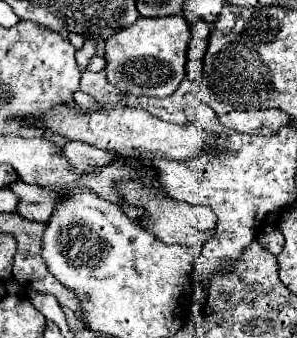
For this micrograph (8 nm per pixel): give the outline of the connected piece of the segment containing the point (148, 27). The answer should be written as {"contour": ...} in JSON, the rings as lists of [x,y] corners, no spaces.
{"contour":[[[183,16],[139,18],[135,24],[123,28],[105,44],[107,78],[121,92],[141,96],[169,96],[185,78],[187,50],[191,28]]]}

